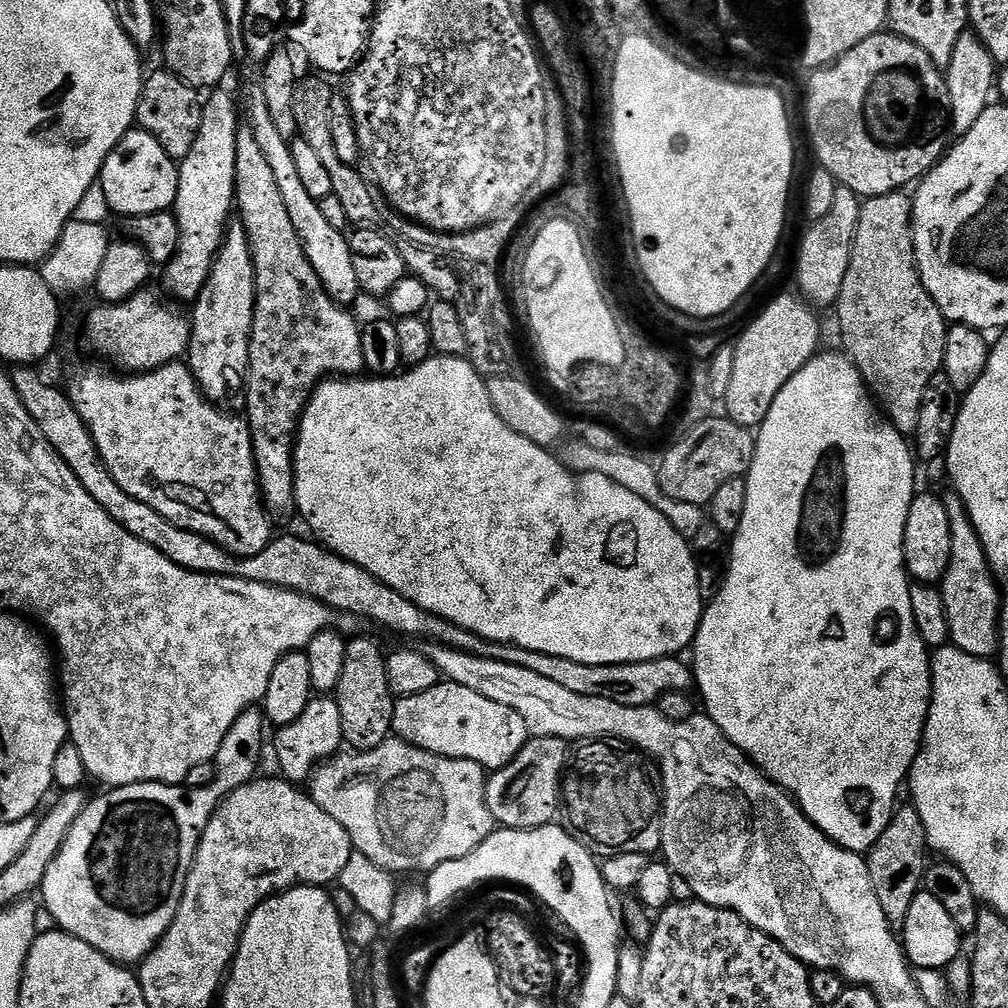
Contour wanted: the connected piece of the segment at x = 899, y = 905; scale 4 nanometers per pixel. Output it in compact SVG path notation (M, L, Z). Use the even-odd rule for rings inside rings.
M911 806L897 807L886 830L882 830L882 838L874 842L874 846L866 854L866 859L870 882L874 886L874 894L878 894L882 914L886 914L886 922L894 930L903 929L906 914L910 914L910 902L914 902L914 898L922 891L924 870L930 863L926 826L922 826L918 810Z

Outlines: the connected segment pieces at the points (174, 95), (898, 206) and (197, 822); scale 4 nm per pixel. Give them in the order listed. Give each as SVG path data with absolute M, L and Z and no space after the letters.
M161 70L153 76L151 73L144 81L136 107L136 124L139 131L150 134L150 138L155 138L158 146L162 146L172 160L179 162L186 158L186 154L190 154L194 138L198 138L203 109L202 96L197 89L191 88L173 72Z
M901 190L869 196L861 203L858 230L850 254L850 270L842 278L842 290L834 305L836 320L840 323L843 351L860 372L868 391L878 401L883 415L891 420L899 432L915 434L918 414L922 410L922 394L930 386L930 378L942 371L946 354L949 321L930 298L916 265L916 251L912 237L912 196Z
M248 708L240 715L238 722L234 722L234 726L230 726L230 734L226 734L226 738L216 755L214 761L216 776L212 780L212 784L205 788L189 788L170 784L127 784L121 788L104 790L101 796L96 796L93 800L91 797L85 803L82 814L78 814L74 826L69 830L66 842L60 847L60 853L54 858L54 862L50 862L50 870L46 870L44 875L44 883L42 885L44 904L48 907L49 914L56 919L55 927L59 931L69 932L74 938L94 946L94 950L98 950L103 956L115 962L115 964L136 966L139 965L140 961L147 958L150 950L164 937L170 922L174 922L174 918L178 914L178 906L182 902L182 894L186 886L188 871L192 868L202 834L206 830L210 818L216 813L217 806L224 801L224 797L229 796L231 792L238 790L242 785L249 784L257 775L256 767L259 766L260 755L264 752L264 728L266 729L266 721L263 711L256 708Z

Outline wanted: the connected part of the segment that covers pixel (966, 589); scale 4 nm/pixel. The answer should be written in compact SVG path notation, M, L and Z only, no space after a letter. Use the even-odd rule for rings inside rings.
M948 490L948 493L943 493L942 499L946 506L946 518L950 518L950 562L938 587L946 606L946 618L950 622L950 640L966 654L992 658L1000 647L1000 586L992 574L992 567L988 565L978 530L974 530L960 495Z

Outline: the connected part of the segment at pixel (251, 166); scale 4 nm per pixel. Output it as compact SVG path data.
M240 126L236 131L236 198L235 207L238 209L239 223L244 225L250 250L252 251L252 262L256 271L256 305L254 306L254 322L250 334L250 358L248 359L248 390L246 393L246 419L248 429L252 435L254 446L254 458L256 459L256 473L260 479L260 495L264 501L264 507L268 509L273 517L293 515L296 506L296 491L294 490L294 466L292 465L292 454L296 447L296 433L300 431L300 417L304 415L304 408L308 400L316 391L317 384L329 378L356 378L365 371L364 359L362 358L362 338L360 337L361 325L351 316L349 309L342 304L335 304L326 294L318 274L314 274L314 266L306 258L302 250L302 242L294 230L294 222L290 222L290 214L286 210L286 202L282 202L282 193L278 190L278 182L274 182L274 173L270 165L266 163L266 157L262 155L262 149L258 147L258 141L254 138L251 127Z

